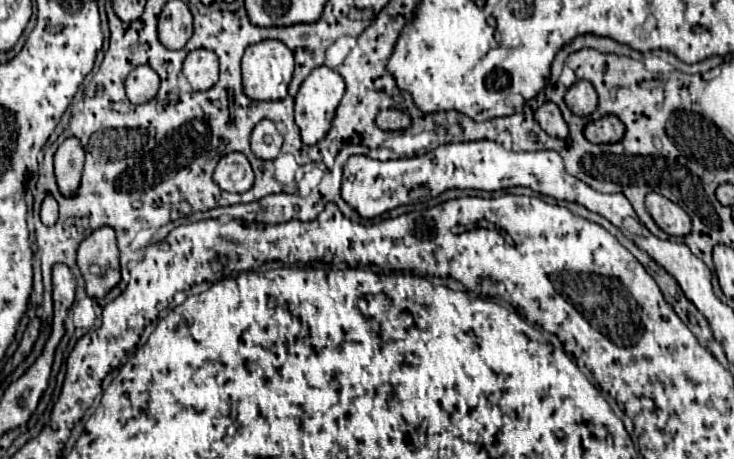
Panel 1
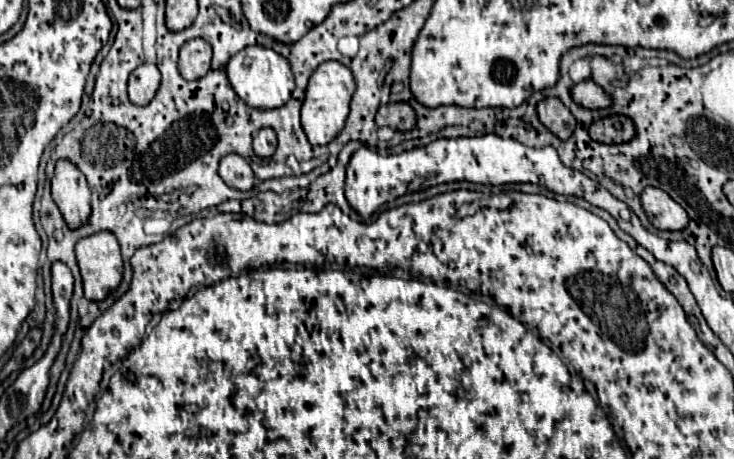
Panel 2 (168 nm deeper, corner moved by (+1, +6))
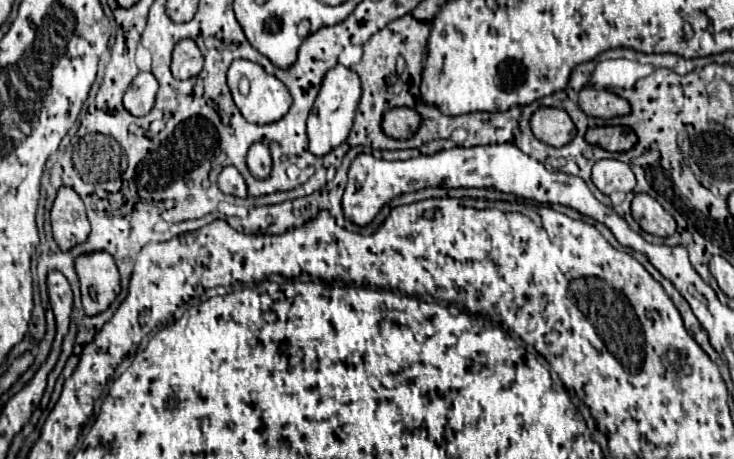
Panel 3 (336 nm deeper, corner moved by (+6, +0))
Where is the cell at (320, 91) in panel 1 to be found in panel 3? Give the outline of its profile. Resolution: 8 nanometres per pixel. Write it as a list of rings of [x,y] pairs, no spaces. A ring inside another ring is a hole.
[[[338,64],[324,76],[324,82],[322,82],[318,98],[314,102],[312,114],[308,116],[310,152],[314,156],[326,156],[332,148],[340,146],[348,138],[352,122],[354,122],[354,112],[356,112],[358,102],[360,102],[360,96],[362,96],[360,76],[356,72],[352,72],[350,68]]]

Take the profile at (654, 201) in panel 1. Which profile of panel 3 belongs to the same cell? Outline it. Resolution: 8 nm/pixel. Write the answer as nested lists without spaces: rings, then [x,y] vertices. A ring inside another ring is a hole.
[[[636,194],[632,200],[632,218],[640,228],[654,236],[672,236],[676,232],[674,218],[648,194]]]

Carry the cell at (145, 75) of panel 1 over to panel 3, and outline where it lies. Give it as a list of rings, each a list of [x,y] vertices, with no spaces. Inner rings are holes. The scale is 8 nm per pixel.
[[[140,72],[124,94],[124,108],[132,116],[146,116],[154,106],[156,92],[158,92],[158,80],[154,78],[154,74]]]

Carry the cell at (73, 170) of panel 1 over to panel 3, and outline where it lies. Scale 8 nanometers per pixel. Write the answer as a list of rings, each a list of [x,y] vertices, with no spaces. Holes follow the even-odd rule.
[[[60,188],[52,206],[52,230],[54,240],[62,252],[68,252],[76,244],[86,242],[90,234],[90,222],[86,218],[84,202],[72,188]]]

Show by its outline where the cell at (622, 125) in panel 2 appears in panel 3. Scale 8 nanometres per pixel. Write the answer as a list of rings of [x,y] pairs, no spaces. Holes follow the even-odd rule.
[[[594,126],[594,128],[588,128],[586,140],[594,146],[608,150],[608,152],[626,152],[638,142],[636,134],[626,126]]]

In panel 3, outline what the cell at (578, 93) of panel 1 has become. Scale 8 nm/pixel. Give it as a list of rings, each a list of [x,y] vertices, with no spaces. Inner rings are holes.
[[[592,86],[580,90],[578,106],[594,118],[614,118],[630,114],[630,102],[610,90],[596,90]]]

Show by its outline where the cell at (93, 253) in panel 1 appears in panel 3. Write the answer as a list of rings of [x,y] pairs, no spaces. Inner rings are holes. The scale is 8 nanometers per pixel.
[[[108,252],[82,254],[76,258],[76,272],[86,316],[104,312],[120,292],[120,274],[114,258]]]

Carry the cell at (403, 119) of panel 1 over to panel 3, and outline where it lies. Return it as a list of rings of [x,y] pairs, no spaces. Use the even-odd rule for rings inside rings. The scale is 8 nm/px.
[[[392,108],[384,114],[382,130],[390,138],[408,140],[416,134],[416,130],[420,128],[420,122],[422,122],[422,118],[416,110],[412,110],[412,108]]]

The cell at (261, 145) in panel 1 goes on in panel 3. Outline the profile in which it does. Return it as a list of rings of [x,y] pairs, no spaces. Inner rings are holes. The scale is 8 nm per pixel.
[[[264,144],[250,146],[248,150],[248,170],[256,180],[266,180],[272,172],[272,158],[270,150]]]

